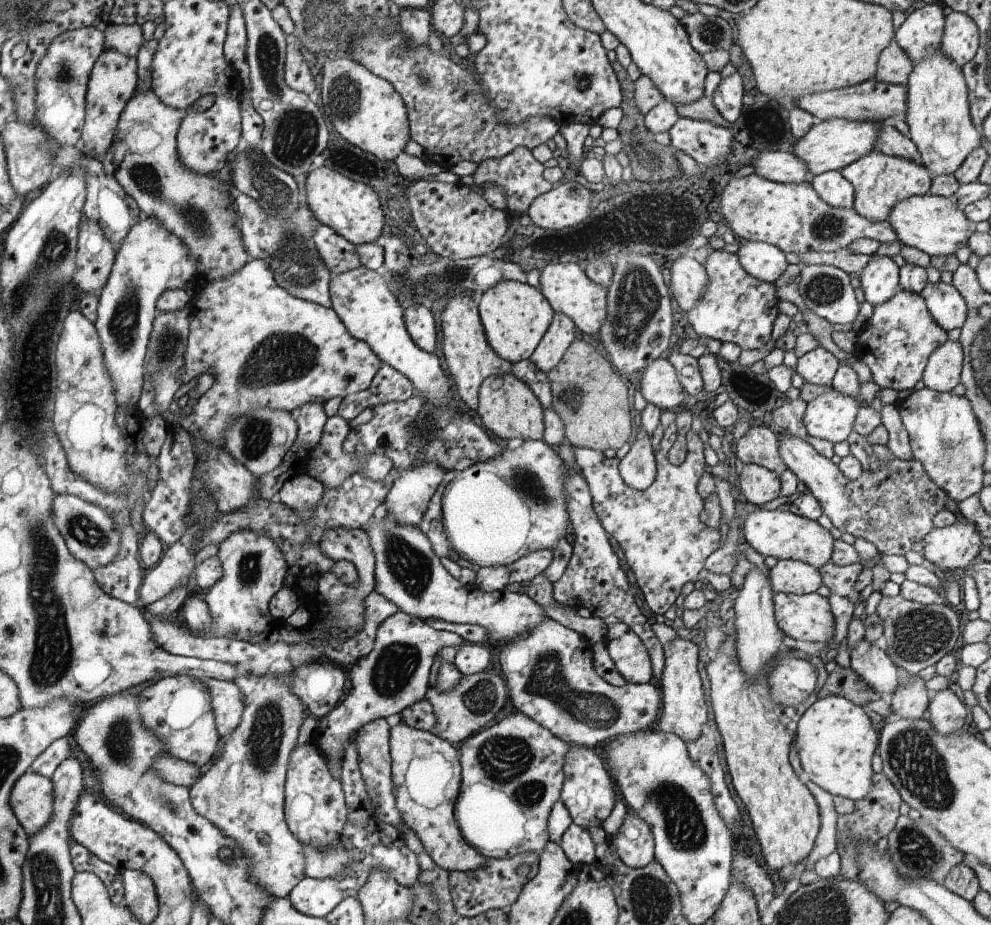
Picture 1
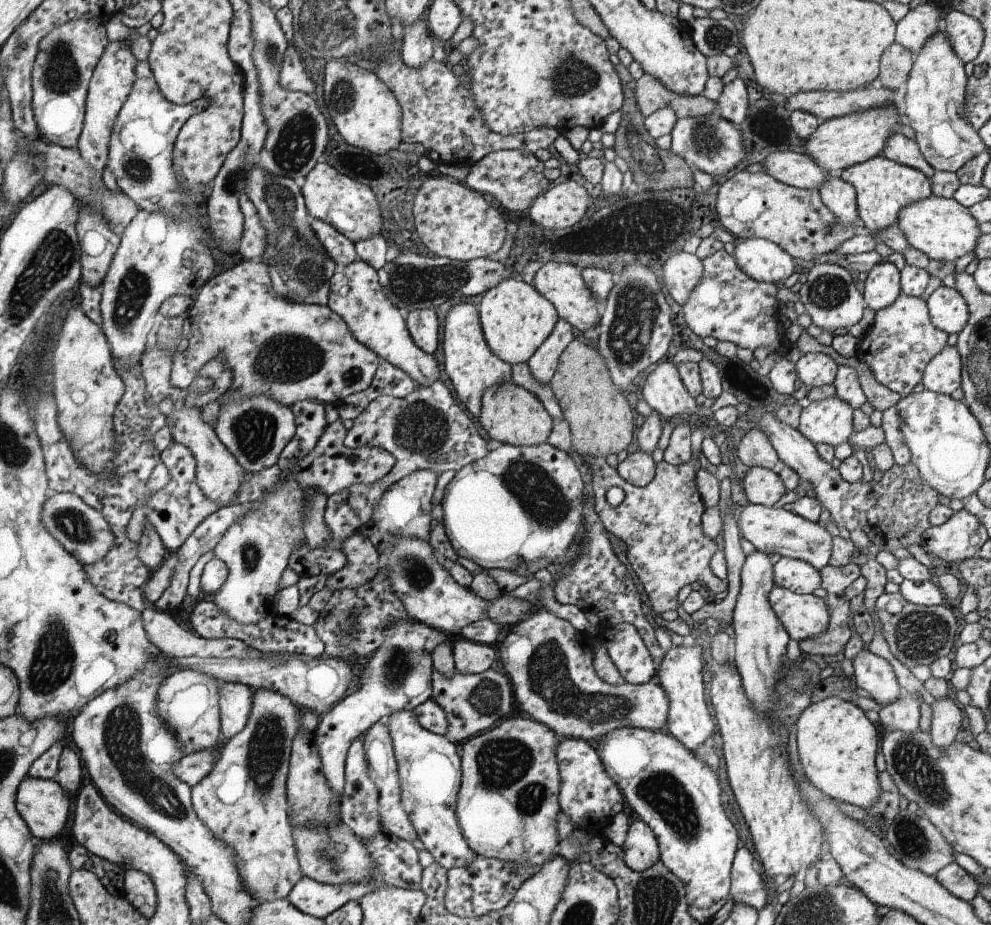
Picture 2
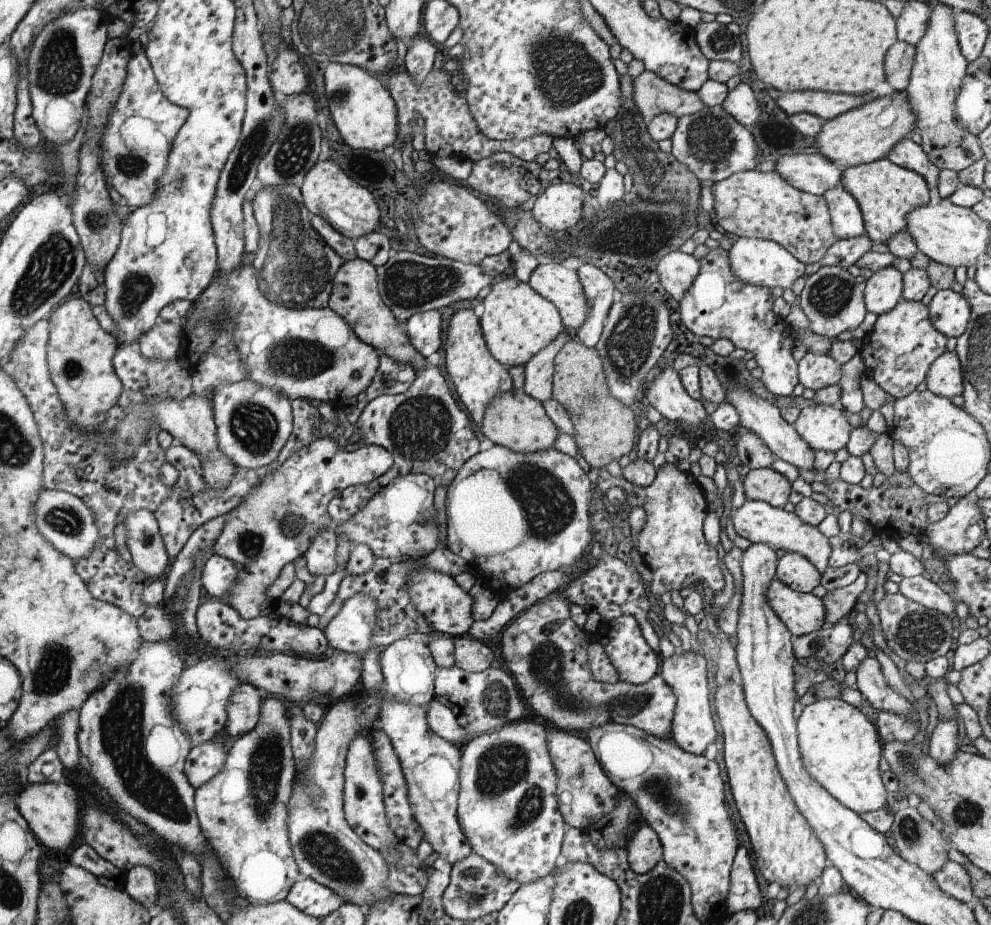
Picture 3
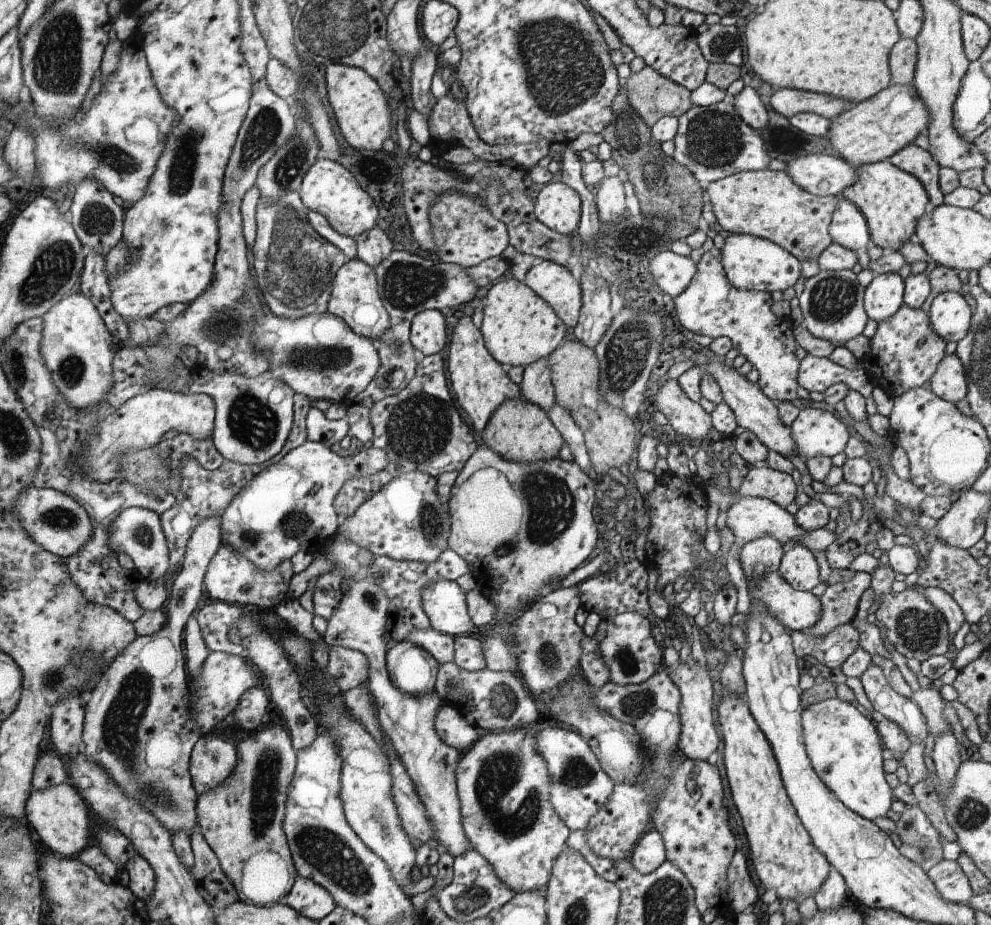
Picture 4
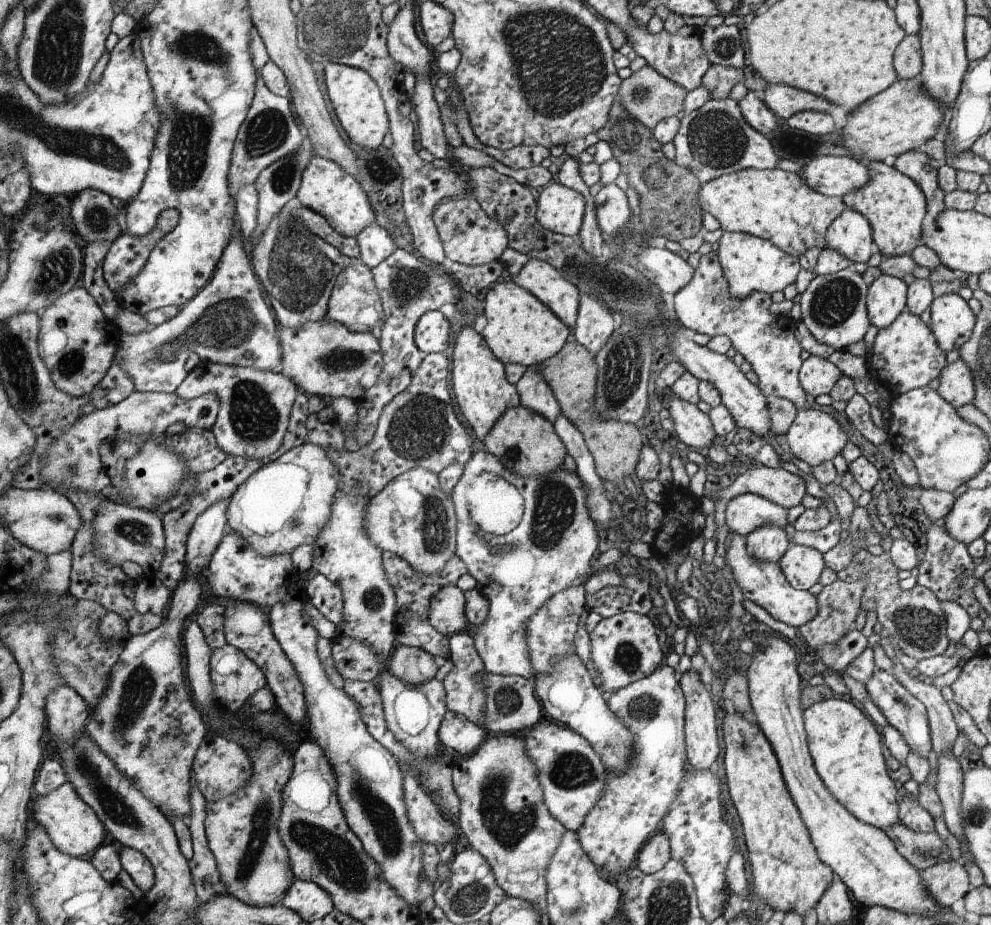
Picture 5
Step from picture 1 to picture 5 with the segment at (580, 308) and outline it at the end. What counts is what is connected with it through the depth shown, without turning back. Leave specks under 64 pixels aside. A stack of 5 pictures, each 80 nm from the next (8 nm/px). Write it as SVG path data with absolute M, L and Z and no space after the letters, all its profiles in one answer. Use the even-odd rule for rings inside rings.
M530 259L511 280L550 307L568 327L578 321L582 295L575 284L550 263Z

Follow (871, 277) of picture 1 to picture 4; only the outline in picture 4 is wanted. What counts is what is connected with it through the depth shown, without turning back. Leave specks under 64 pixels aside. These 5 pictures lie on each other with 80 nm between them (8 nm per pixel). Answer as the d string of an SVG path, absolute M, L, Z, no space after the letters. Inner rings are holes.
M899 272L880 274L866 287L864 305L867 316L878 324L892 318L904 304L905 280Z

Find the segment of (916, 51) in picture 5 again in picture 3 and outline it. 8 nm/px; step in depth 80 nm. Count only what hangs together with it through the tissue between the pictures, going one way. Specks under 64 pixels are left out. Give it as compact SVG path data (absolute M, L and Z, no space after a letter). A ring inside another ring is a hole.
M908 42L892 44L884 60L886 82L893 91L906 91L915 62L915 47Z

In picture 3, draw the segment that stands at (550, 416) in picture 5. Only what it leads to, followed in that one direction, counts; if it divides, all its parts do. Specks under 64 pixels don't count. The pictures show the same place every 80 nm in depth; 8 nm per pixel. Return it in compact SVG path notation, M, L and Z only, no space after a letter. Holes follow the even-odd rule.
M562 332L548 348L536 354L525 365L525 382L523 390L540 403L552 399L555 377L555 357L568 342L570 336Z

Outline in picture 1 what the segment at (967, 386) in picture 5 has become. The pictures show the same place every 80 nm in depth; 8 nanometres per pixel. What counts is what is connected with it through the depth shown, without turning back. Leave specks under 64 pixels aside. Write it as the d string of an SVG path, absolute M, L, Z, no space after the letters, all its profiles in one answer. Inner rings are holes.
M947 339L932 352L923 373L924 384L936 392L951 392L961 382L963 363L960 342Z

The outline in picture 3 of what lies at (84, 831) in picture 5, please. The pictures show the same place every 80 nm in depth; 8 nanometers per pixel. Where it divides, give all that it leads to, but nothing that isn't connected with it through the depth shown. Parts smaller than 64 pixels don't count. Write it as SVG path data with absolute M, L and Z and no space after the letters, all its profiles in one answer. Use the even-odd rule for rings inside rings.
M24 783L18 796L17 809L27 820L36 839L46 848L57 852L66 852L66 848L74 842L78 832L78 796L68 784L28 784Z

